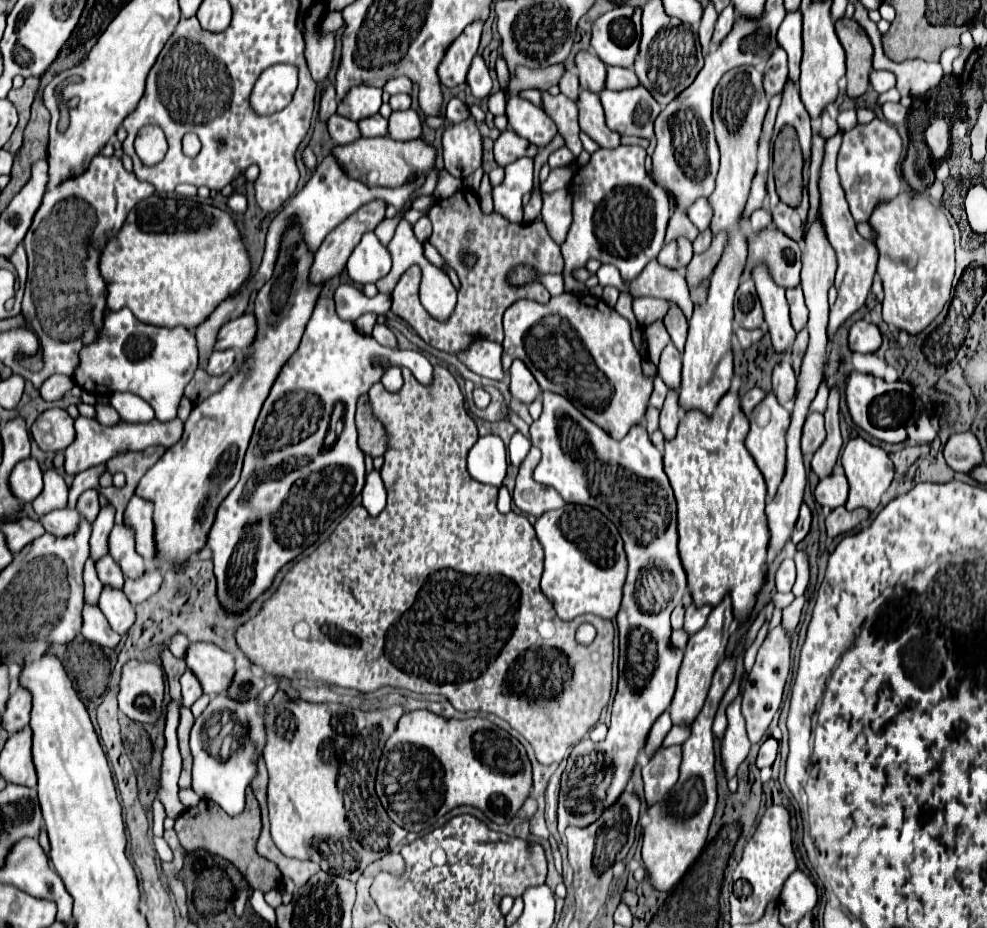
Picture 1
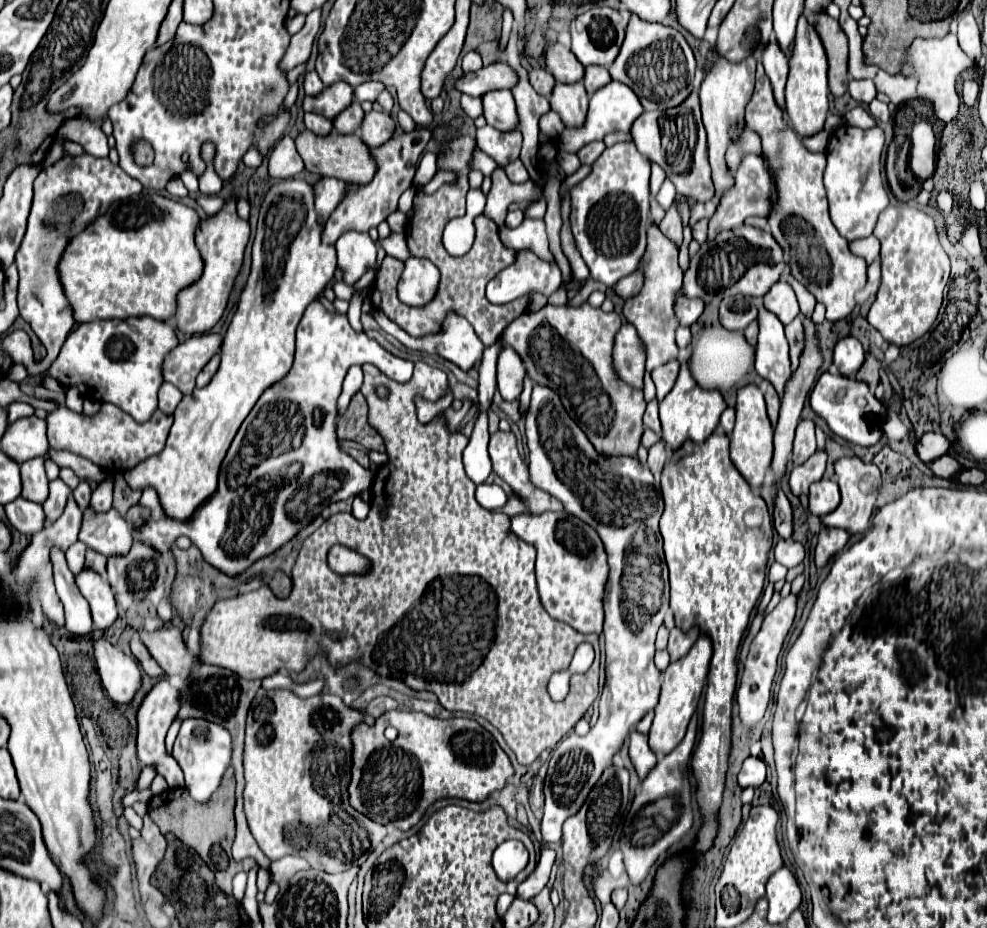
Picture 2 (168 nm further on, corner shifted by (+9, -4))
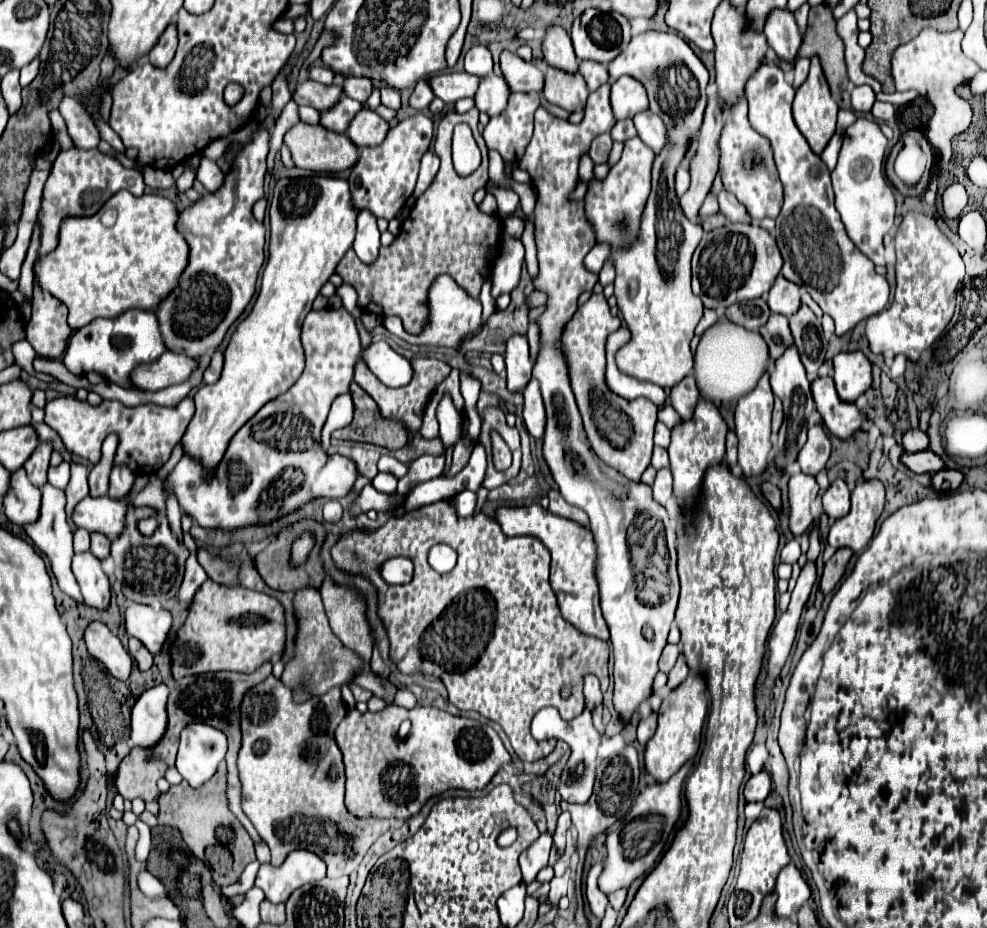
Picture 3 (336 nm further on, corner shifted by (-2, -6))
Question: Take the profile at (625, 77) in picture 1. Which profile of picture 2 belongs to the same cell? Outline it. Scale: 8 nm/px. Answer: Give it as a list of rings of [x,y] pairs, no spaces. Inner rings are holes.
[[[591,65],[585,69],[585,89],[589,95],[593,95],[597,89],[601,89],[603,85],[607,85],[611,81],[611,75],[607,73],[605,67],[597,67],[597,65]]]

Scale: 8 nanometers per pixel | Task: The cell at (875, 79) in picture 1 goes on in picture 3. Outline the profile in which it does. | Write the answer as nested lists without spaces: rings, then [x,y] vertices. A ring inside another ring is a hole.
[[[868,85],[852,89],[852,109],[858,113],[868,113],[876,101],[874,91]]]

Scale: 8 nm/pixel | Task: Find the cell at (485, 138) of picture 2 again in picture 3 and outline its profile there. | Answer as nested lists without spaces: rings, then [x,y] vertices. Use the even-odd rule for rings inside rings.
[[[510,93],[510,103],[502,115],[490,117],[484,127],[484,141],[488,149],[496,149],[504,161],[518,161],[532,139],[534,111],[540,105],[540,95]]]

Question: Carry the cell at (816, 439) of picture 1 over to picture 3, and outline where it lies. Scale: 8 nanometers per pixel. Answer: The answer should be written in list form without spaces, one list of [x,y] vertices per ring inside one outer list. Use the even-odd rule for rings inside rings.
[[[820,425],[810,427],[808,429],[808,441],[798,455],[798,463],[802,467],[802,473],[816,477],[826,467],[830,453],[832,453],[832,443],[830,443],[828,431]]]

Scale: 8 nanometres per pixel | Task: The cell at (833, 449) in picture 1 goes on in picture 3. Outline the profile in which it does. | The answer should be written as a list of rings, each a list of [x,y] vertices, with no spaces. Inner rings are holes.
[[[794,473],[788,483],[788,529],[800,537],[812,523],[810,503],[816,499],[818,483],[810,475]]]

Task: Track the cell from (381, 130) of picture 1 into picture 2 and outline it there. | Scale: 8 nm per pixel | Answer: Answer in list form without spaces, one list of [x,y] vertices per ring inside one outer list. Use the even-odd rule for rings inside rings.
[[[355,101],[349,109],[345,109],[343,113],[339,113],[335,119],[333,119],[333,127],[337,133],[341,135],[351,135],[351,133],[359,133],[359,123],[363,121],[363,109],[361,109],[361,103]]]

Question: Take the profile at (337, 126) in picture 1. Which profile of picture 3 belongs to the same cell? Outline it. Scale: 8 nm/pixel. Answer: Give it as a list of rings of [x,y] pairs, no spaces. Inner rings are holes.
[[[302,105],[302,107],[298,107],[298,117],[300,117],[300,121],[304,121],[304,123],[318,125],[320,113],[318,113],[316,109],[312,109],[312,107],[306,107],[306,105]]]

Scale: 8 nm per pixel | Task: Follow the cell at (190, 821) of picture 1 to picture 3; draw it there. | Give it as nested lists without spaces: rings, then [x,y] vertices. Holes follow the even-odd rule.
[[[220,763],[214,779],[210,779],[210,783],[206,783],[206,787],[200,789],[192,789],[186,781],[182,781],[180,785],[172,785],[166,793],[162,793],[158,797],[158,823],[160,825],[168,825],[180,831],[184,843],[188,845],[188,849],[202,859],[204,857],[204,849],[206,845],[214,845],[219,842],[223,845],[216,845],[222,851],[216,853],[216,863],[210,861],[212,867],[212,879],[216,885],[230,885],[234,881],[240,879],[244,867],[256,859],[254,855],[254,843],[250,839],[250,835],[246,833],[246,829],[240,825],[240,821],[232,815],[232,811],[228,809],[228,801],[226,801],[226,763]]]

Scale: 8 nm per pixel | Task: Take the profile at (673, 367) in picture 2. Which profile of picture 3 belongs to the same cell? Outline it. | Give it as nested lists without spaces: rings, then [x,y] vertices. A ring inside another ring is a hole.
[[[690,373],[686,379],[682,379],[672,391],[670,391],[670,403],[672,407],[678,411],[678,415],[686,421],[692,417],[694,413],[694,407],[698,403],[698,397],[700,397],[700,391],[696,387],[696,381],[694,381],[694,375]]]

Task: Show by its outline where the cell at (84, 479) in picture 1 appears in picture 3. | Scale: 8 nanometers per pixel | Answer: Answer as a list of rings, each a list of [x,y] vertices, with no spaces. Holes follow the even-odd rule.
[[[50,485],[42,487],[42,507],[40,507],[40,517],[36,519],[36,523],[28,523],[24,527],[26,535],[34,541],[34,545],[50,559],[50,565],[52,565],[52,573],[60,585],[60,589],[70,595],[74,601],[82,603],[82,595],[80,595],[80,587],[70,571],[70,559],[74,555],[72,551],[72,529],[66,521],[66,511],[64,511],[64,505],[66,505],[66,495],[62,489],[54,489]]]

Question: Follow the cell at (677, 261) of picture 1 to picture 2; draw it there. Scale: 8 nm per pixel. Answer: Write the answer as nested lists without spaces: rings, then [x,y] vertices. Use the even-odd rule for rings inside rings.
[[[671,205],[671,209],[665,213],[659,229],[663,231],[665,237],[671,237],[671,241],[675,241],[675,245],[681,247],[683,243],[683,227],[681,227],[681,219],[679,219],[679,213],[675,209],[675,205]]]

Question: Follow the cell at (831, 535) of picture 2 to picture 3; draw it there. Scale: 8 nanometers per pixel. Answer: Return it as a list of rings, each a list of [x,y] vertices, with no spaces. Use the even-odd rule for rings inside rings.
[[[838,549],[832,555],[832,559],[828,559],[828,563],[824,567],[824,573],[822,573],[822,579],[820,579],[820,591],[824,595],[830,593],[836,587],[836,583],[842,579],[850,557],[852,557],[852,551],[850,549]]]

